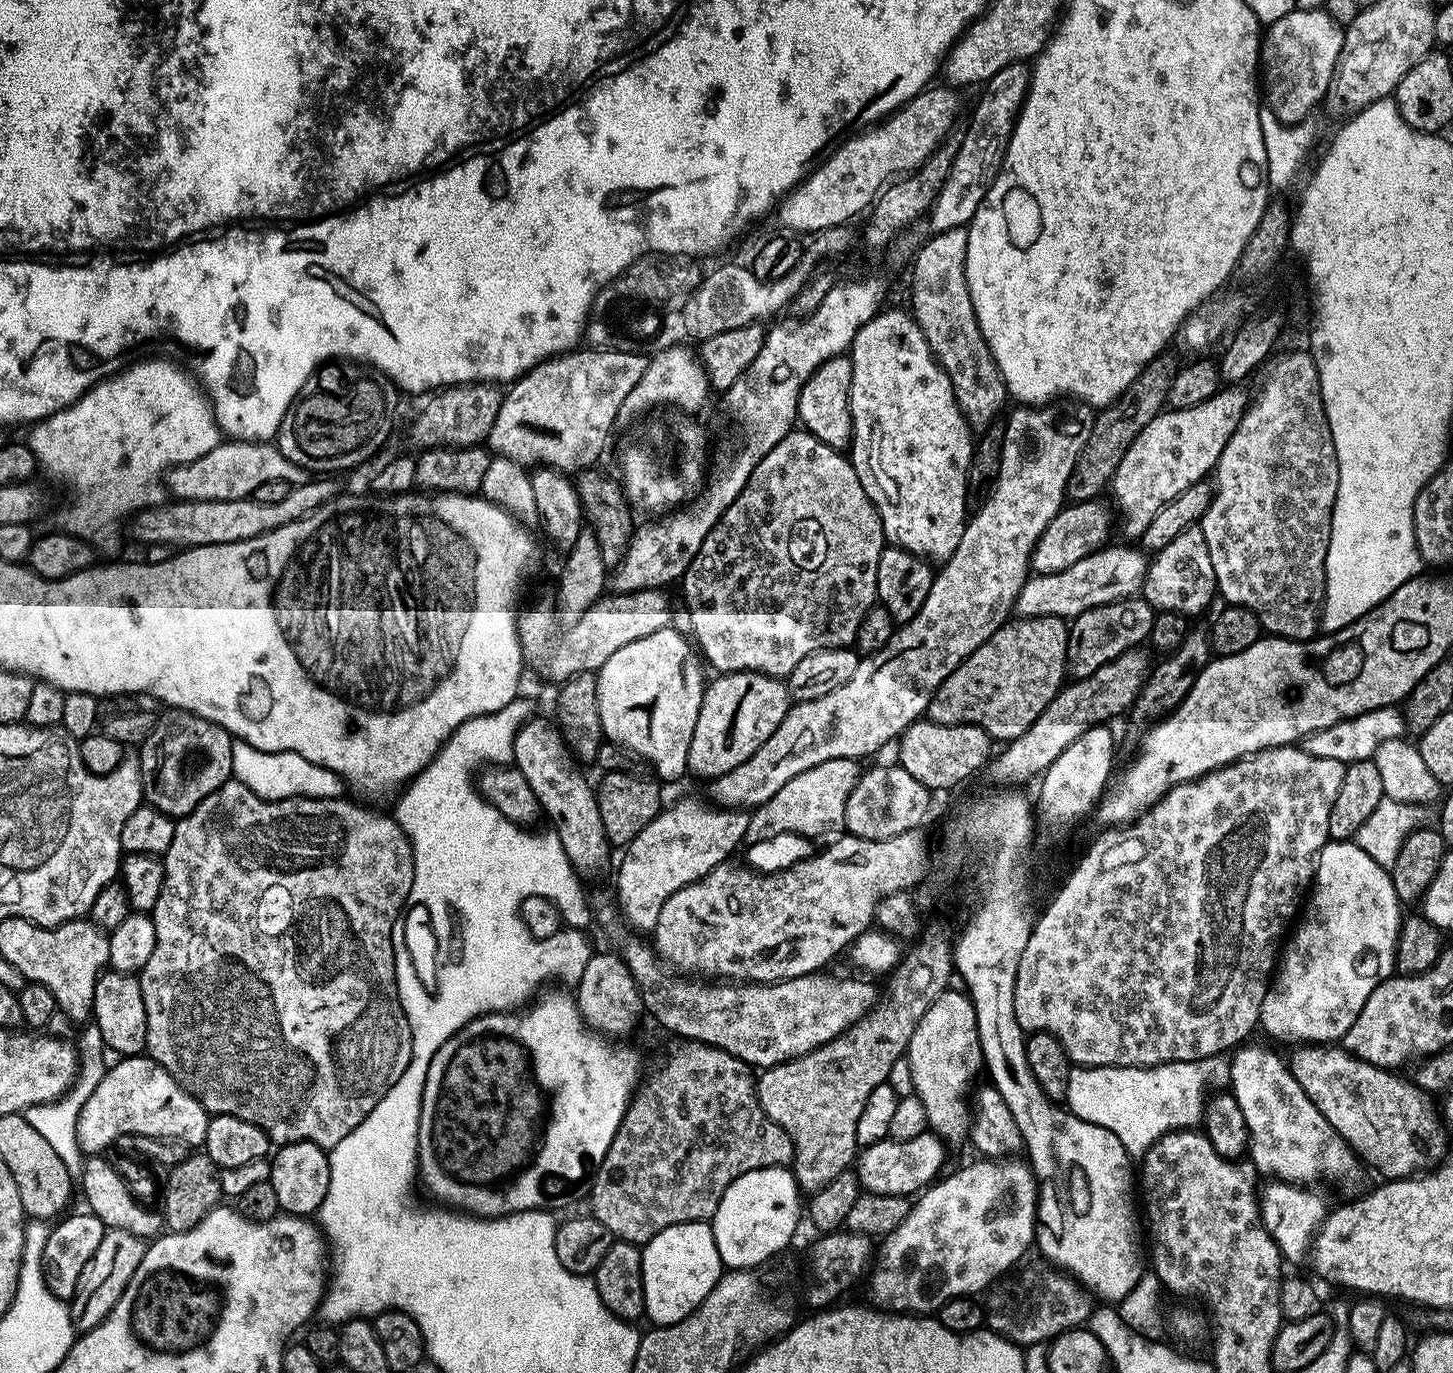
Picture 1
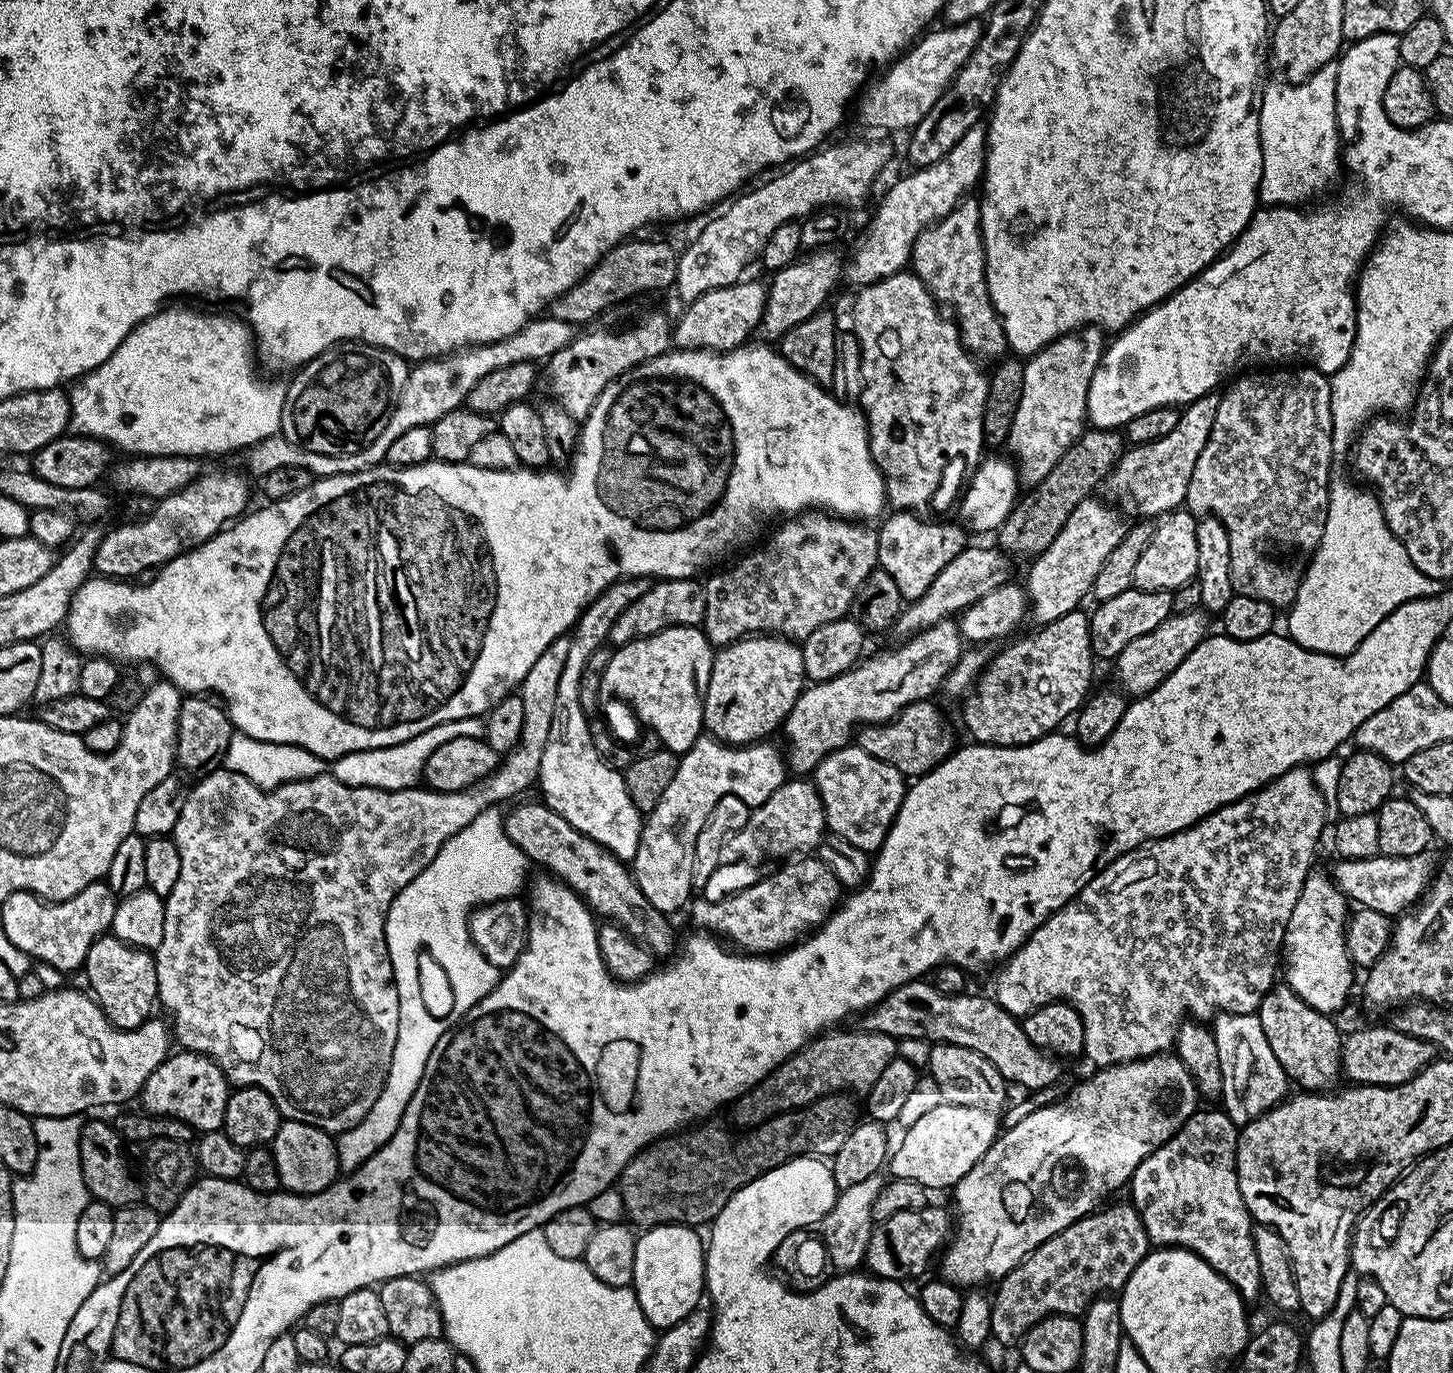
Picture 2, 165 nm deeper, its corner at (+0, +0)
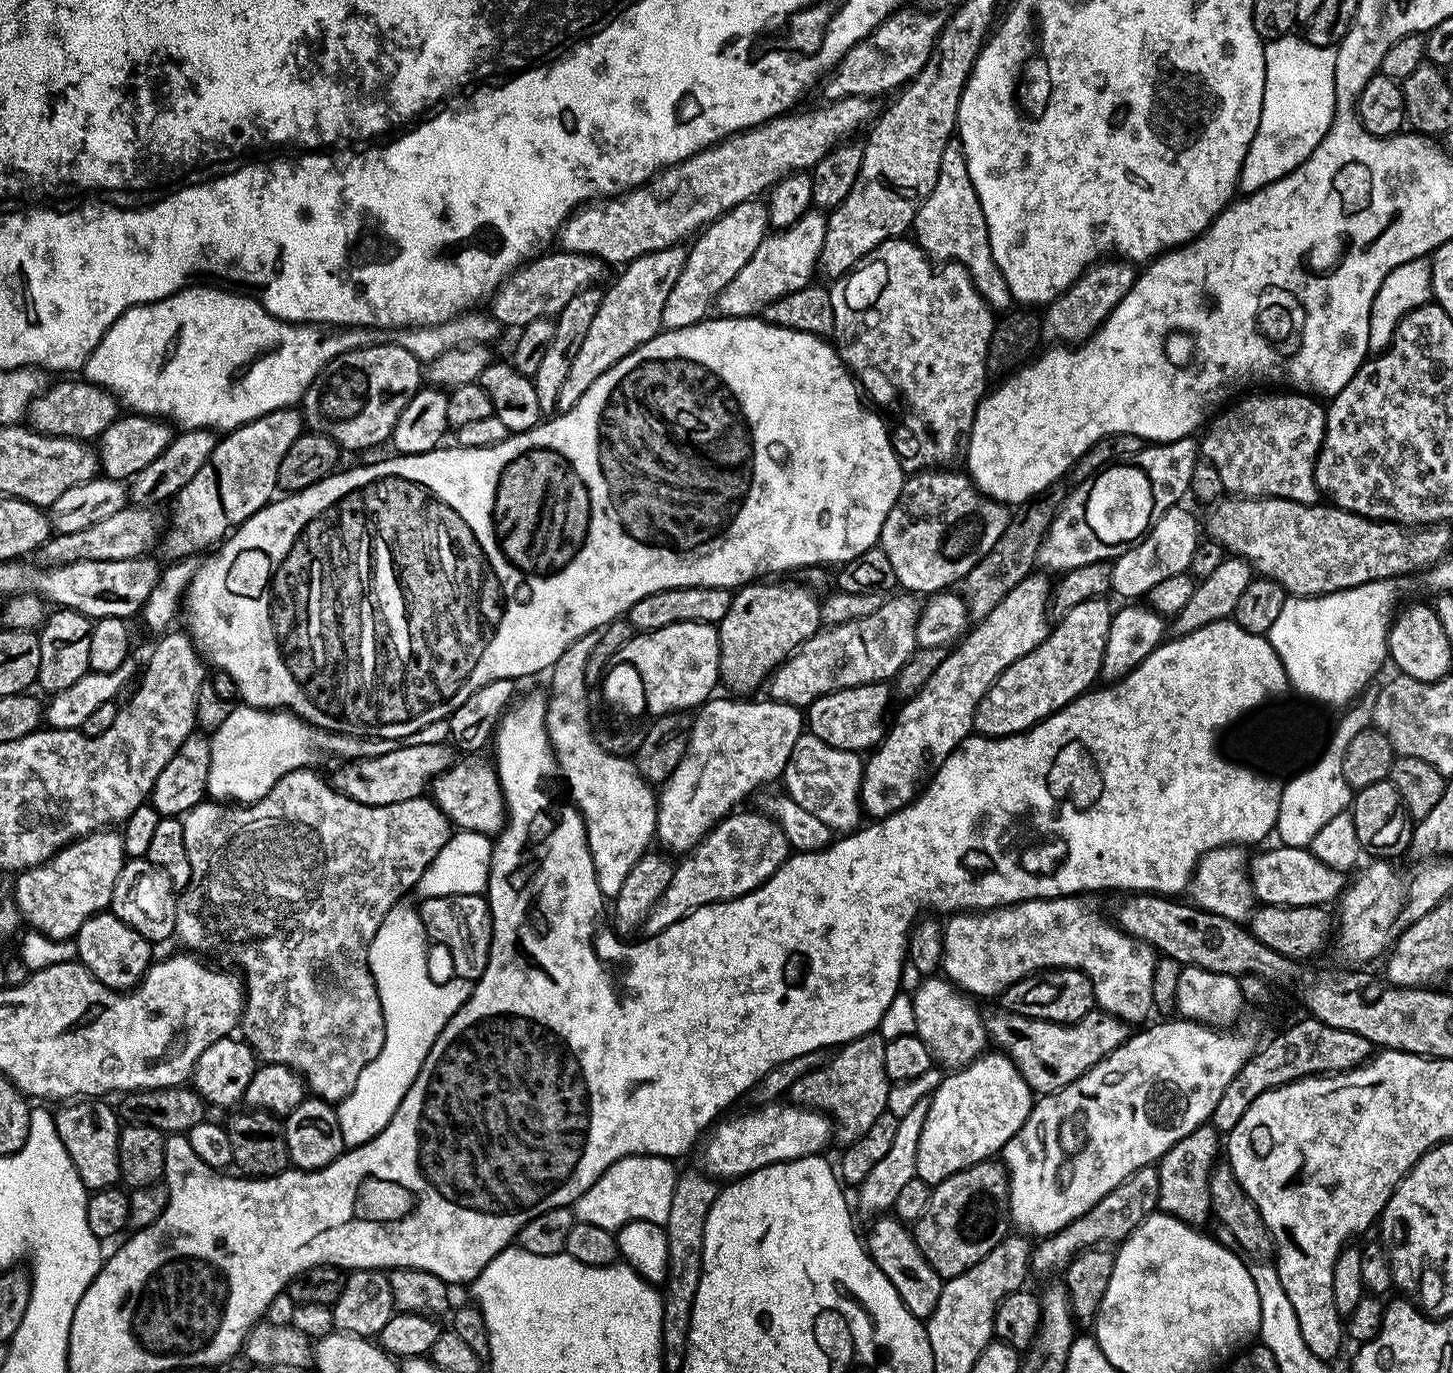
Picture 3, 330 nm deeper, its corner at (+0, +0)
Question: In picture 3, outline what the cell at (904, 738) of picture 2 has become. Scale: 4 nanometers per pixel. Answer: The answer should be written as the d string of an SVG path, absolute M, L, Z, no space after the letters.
M884 682L863 684L846 690L838 690L834 694L826 694L808 705L807 731L817 736L822 742L826 742L826 746L834 746L838 750L857 754L867 753L875 749L886 736L884 715L892 704L892 696L894 697L893 689Z

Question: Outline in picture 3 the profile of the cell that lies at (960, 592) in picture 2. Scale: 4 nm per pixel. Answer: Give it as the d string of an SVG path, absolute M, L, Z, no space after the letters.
M893 595L891 598L885 599L884 604L878 606L878 610L874 610L874 614L868 615L867 618L834 624L815 632L805 644L801 644L797 648L792 656L782 661L772 671L771 676L766 681L767 699L777 700L783 704L789 704L804 710L807 709L809 704L826 694L834 694L838 690L846 690L863 684L888 682L895 678L902 670L904 663L911 658L912 653L917 651L916 623L922 607L921 601L915 595L899 595Z

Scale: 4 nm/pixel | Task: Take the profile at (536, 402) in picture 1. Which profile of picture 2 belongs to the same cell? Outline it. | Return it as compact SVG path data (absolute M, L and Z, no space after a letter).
M652 312L645 320L638 321L633 328L624 328L621 332L588 332L585 336L584 333L577 335L576 339L570 342L570 346L566 346L566 350L558 350L558 354L554 354L546 361L548 384L552 387L551 399L561 404L576 421L583 422L590 414L594 402L598 402L602 390L610 386L610 382L614 382L622 373L637 368L639 364L663 356L669 351L672 344L672 330L670 320L668 324L667 318L662 313Z

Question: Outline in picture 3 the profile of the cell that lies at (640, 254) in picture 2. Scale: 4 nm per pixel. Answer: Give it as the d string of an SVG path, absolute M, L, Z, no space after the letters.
M552 250L529 260L502 281L490 297L490 315L505 329L519 330L538 318L554 318L583 288L599 285L606 264L597 256L583 256L577 252Z

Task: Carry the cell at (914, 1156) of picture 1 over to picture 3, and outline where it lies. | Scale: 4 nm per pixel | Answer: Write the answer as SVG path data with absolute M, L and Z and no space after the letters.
M999 1050L985 1051L983 1056L976 1057L965 1068L949 1071L929 1099L929 1109L918 1140L916 1176L922 1182L935 1186L950 1178L950 1174L995 1157L1004 1149L1006 1142L1010 1142L1010 1138L1018 1134L1033 1103L1032 1087L1024 1081L1015 1062Z

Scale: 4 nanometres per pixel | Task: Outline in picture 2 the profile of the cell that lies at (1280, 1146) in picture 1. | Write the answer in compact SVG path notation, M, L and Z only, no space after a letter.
M1221 1012L1210 1027L1214 1042L1218 1042L1218 1066L1222 1066L1222 1110L1236 1125L1243 1126L1281 1103L1289 1095L1290 1081L1274 1058L1256 1014Z

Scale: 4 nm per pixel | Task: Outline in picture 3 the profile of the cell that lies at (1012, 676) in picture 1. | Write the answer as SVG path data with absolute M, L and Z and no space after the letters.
M1097 598L1094 600L1083 600L1078 606L1074 606L1069 612L1063 613L1059 617L1060 621L1055 621L1054 627L1049 631L1048 637L1040 643L1034 650L1030 650L1030 654L1026 654L1022 658L1018 658L1018 662L1014 662L1005 672L1000 675L994 683L990 686L990 690L986 690L986 694L982 698L982 702L976 711L976 717L972 723L973 729L979 735L999 738L1002 736L1017 736L1020 732L1027 732L1029 728L1033 728L1035 724L1040 724L1048 716L1054 715L1055 712L1060 712L1067 704L1074 703L1079 696L1084 695L1097 683L1100 675L1100 667L1102 666L1102 654L1106 650L1106 634L1110 634L1110 622L1112 621L1112 614L1114 611L1113 605L1108 605L1109 601L1104 598Z

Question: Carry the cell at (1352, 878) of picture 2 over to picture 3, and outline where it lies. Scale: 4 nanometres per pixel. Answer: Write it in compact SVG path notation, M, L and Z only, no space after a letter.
M1275 846L1269 852L1260 852L1250 860L1252 895L1261 905L1328 906L1346 887L1346 876L1341 869L1326 866L1307 847L1289 848Z

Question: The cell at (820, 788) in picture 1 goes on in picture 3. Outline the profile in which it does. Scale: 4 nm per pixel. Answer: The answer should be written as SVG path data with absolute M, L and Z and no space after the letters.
M736 810L725 816L691 852L681 859L684 860L681 864L677 863L673 867L670 886L666 886L666 890L660 895L659 902L652 907L644 923L643 931L648 936L656 936L662 930L674 926L674 922L688 916L695 908L701 908L707 904L723 904L725 900L733 900L739 896L745 896L747 892L753 892L784 865L790 855L786 834L782 834L775 820L763 811L744 811Z

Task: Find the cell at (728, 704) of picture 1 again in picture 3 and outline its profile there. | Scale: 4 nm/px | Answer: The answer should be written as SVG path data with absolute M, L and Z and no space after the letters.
M753 582L750 584L743 585L733 595L732 601L730 602L730 610L726 610L726 618L722 618L718 625L718 631L720 634L720 684L723 687L728 687L732 694L752 694L756 687L763 685L767 681L768 677L771 676L772 671L776 669L779 664L792 656L797 648L801 644L805 644L809 638L811 638L815 632L821 631L822 625L820 623L820 600L818 596L815 596L811 587L805 586L803 583L800 584L764 584L768 582Z

